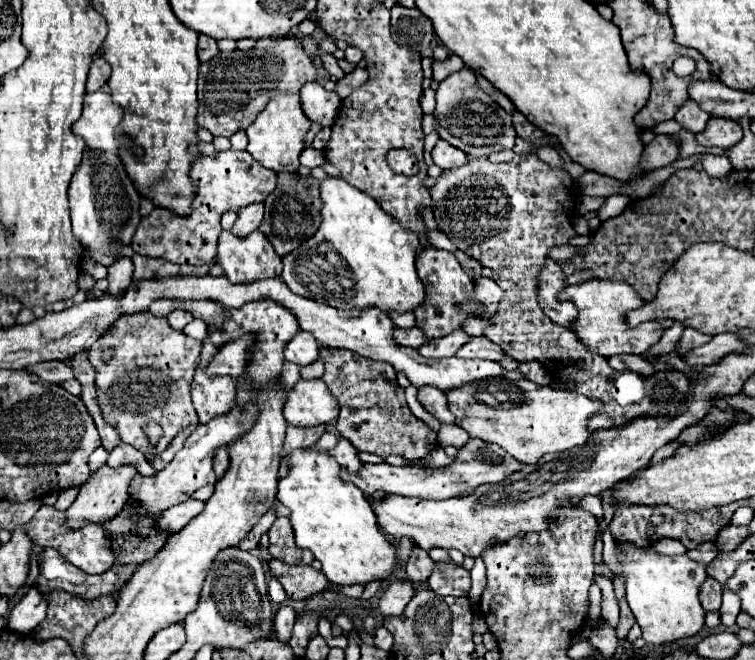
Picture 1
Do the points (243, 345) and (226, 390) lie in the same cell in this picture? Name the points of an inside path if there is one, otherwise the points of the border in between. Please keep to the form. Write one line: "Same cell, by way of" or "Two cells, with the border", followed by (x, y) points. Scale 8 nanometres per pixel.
Two cells, with the border (221, 347), (221, 350), (215, 355), (211, 363), (208, 364), (207, 375), (230, 376), (230, 378), (236, 380)

